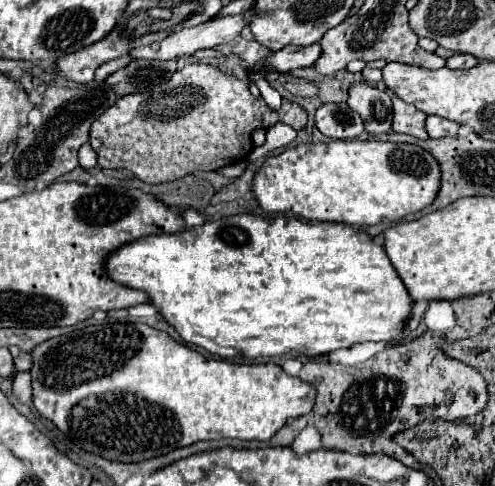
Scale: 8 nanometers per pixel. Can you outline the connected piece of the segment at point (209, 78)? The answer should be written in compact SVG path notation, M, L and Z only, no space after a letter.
M205 63L185 65L181 71L175 71L167 83L161 83L153 91L133 93L117 99L91 127L91 147L99 155L99 165L109 169L129 169L145 183L165 183L181 179L191 171L215 171L219 167L237 163L245 159L251 151L251 131L271 127L277 121L293 127L295 131L303 129L307 123L307 113L297 103L283 101L281 111L273 111L265 105L261 97L253 97L247 83L231 75L221 73L219 69Z

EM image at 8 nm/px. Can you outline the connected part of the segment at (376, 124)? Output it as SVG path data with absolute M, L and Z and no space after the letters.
M363 81L353 83L349 87L347 105L361 115L367 133L379 135L391 131L393 107L391 107L391 97L385 91L379 91Z

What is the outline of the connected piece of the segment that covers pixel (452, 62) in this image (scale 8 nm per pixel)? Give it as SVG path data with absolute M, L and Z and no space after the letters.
M451 55L445 65L449 69L471 69L475 63L477 63L477 59L471 55Z

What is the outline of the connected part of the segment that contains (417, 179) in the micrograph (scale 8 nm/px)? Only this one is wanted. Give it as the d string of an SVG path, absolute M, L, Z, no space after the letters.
M327 141L327 143L301 143L297 147L285 149L279 155L271 155L265 159L265 163L257 169L253 183L251 183L251 191L255 195L255 199L259 201L259 207L267 213L291 213L297 217L303 217L307 221L333 221L333 223L347 223L347 225L377 225L377 223L395 223L401 221L405 215L421 211L423 207L431 205L437 191L439 191L439 179L441 179L441 171L439 165L435 163L435 159L423 151L417 145L407 145L407 143L383 143L383 141Z

